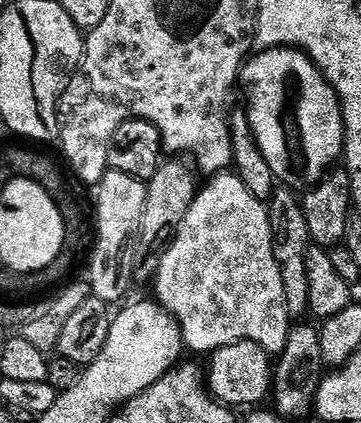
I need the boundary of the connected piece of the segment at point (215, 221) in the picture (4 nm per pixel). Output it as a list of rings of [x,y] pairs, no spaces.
[[[222,172],[210,177],[206,182],[209,183],[205,187],[202,185],[196,191],[196,198],[191,204],[190,210],[187,212],[181,226],[176,227],[175,233],[171,238],[173,243],[170,244],[169,251],[162,256],[161,263],[156,263],[156,277],[151,282],[151,289],[153,288],[154,292],[157,293],[155,295],[156,301],[181,325],[181,340],[188,349],[190,346],[191,349],[208,355],[210,352],[218,350],[220,346],[230,346],[236,342],[254,342],[259,344],[270,356],[279,356],[287,344],[291,316],[285,307],[283,276],[279,272],[279,264],[275,260],[275,252],[273,251],[273,233],[269,223],[268,205],[260,202],[255,196],[251,196],[251,192],[247,192],[247,184],[243,184],[243,180],[238,178],[236,173]]]

